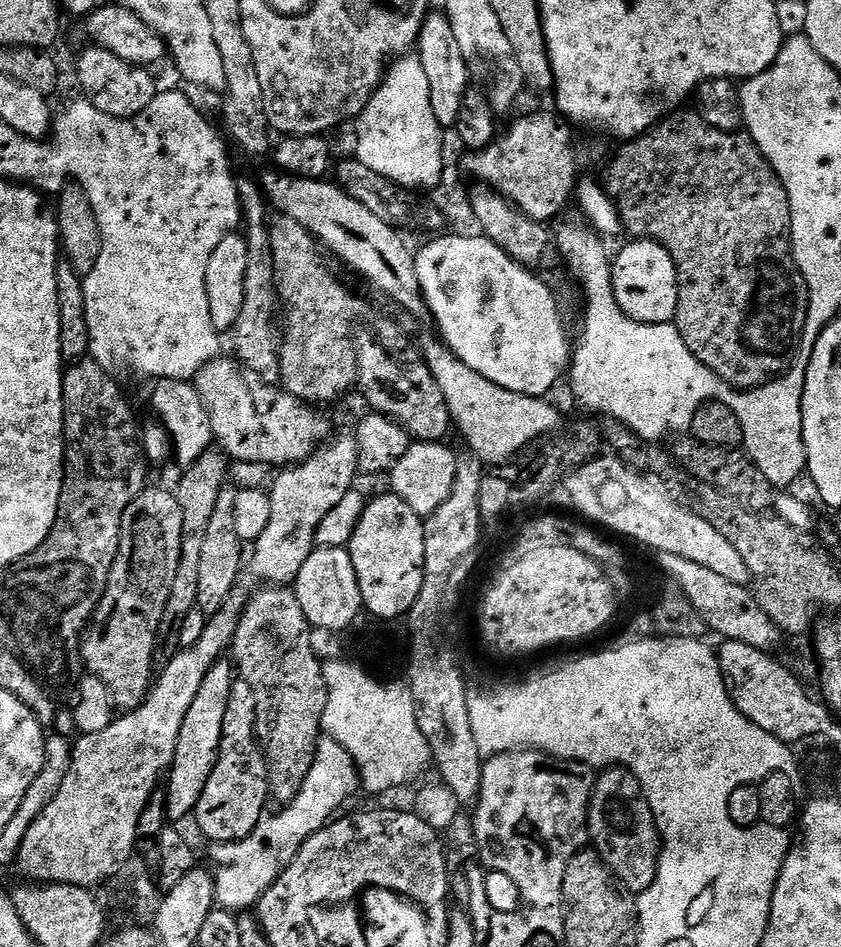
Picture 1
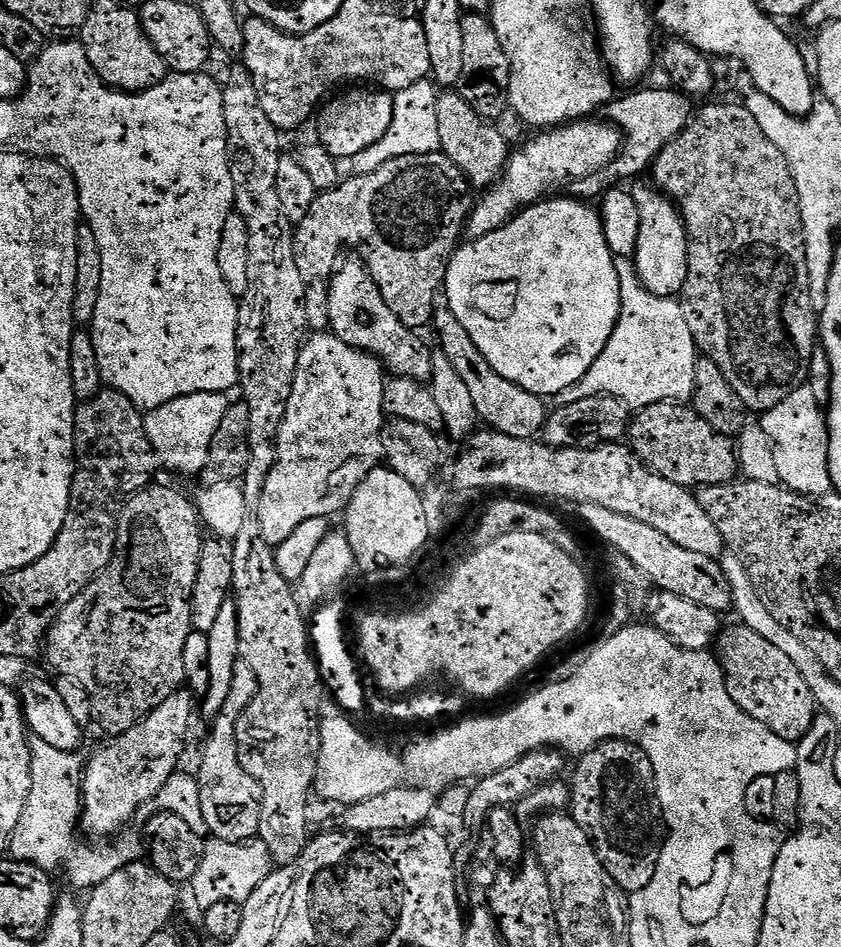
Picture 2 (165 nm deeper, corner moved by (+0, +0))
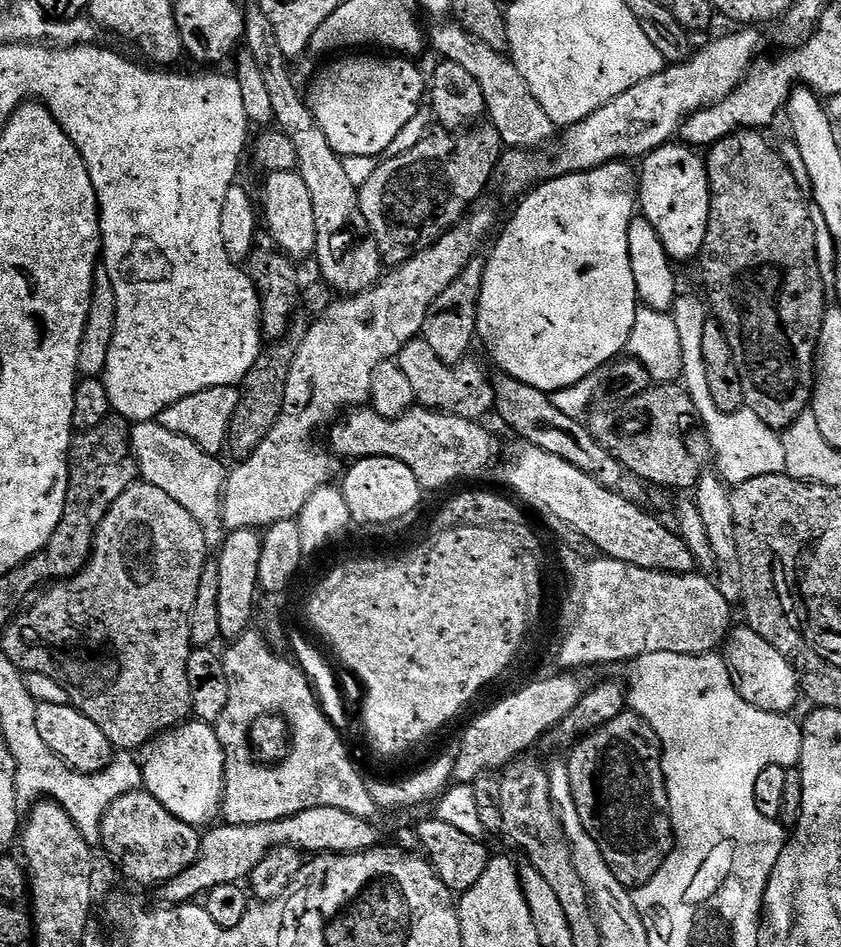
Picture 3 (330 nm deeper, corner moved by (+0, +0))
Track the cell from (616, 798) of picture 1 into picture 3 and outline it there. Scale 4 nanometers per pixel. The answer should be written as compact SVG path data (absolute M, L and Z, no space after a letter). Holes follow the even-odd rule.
M625 710L577 741L566 756L582 826L602 850L614 878L630 890L654 878L674 840L661 755L654 729L637 712Z

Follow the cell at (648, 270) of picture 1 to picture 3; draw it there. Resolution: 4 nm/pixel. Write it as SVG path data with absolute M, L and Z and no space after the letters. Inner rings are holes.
M669 142L661 148L643 157L638 164L638 208L643 219L654 228L654 234L660 239L664 253L673 262L699 257L704 244L704 235L708 229L709 198L711 192L707 184L707 169L703 157L683 142Z

